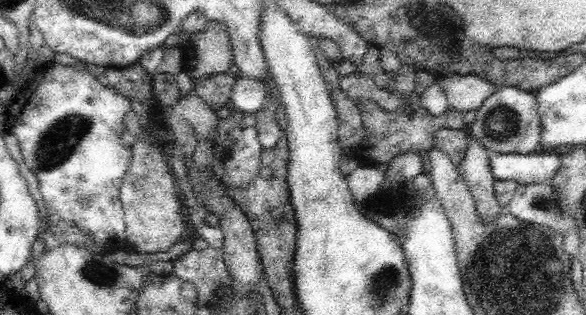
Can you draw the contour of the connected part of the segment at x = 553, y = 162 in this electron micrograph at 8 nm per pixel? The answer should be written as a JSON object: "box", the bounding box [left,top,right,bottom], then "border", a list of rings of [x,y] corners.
{"box":[490,152,561,184],"border":[[[554,152],[495,154],[490,158],[496,180],[514,180],[518,184],[549,182],[561,168],[561,157]]]}

